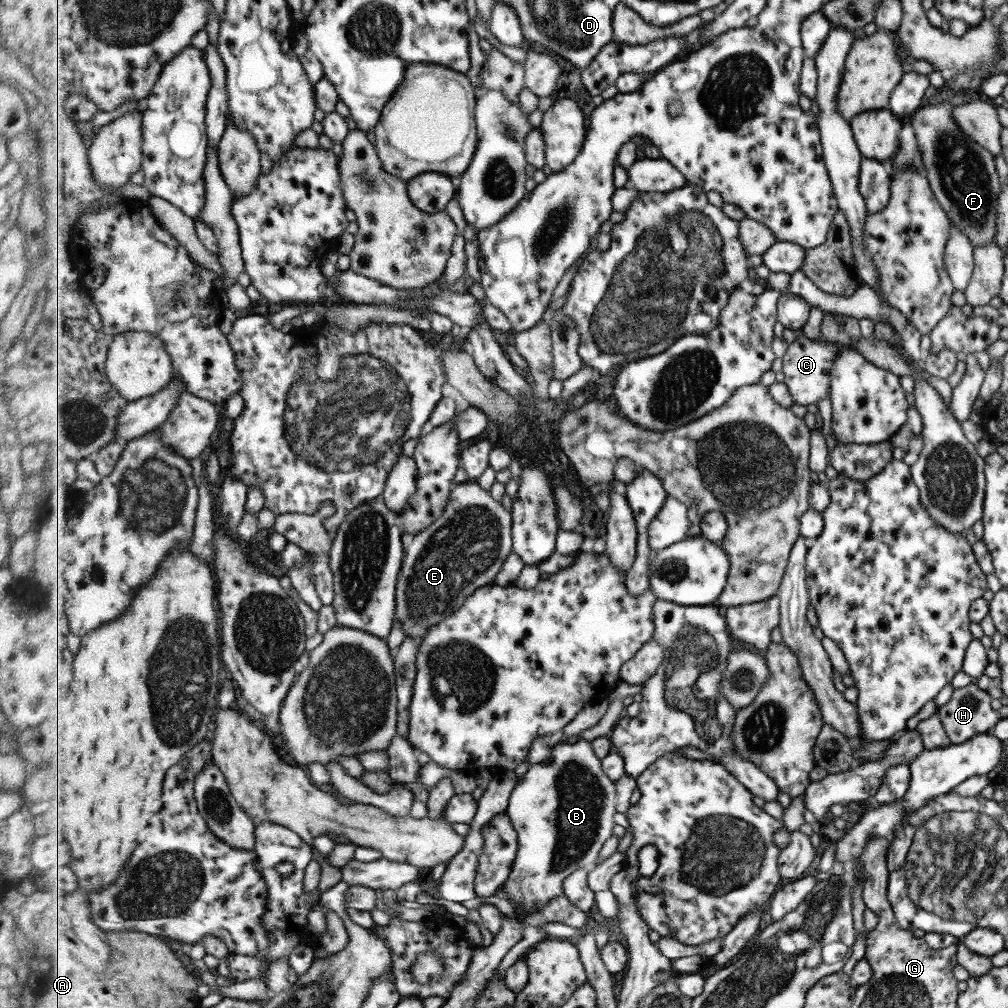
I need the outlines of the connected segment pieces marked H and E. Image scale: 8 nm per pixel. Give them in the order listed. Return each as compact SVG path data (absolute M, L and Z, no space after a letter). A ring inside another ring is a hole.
M973 682L953 689L947 702L936 710L950 744L961 744L972 736L991 731L1000 719L995 702Z
M475 481L455 485L450 494L450 501L443 517L429 529L419 532L406 550L402 564L402 574L398 581L397 615L405 636L410 636L421 643L432 626L443 622L456 610L459 610L469 596L487 585L494 585L505 561L513 553L512 512L495 500L487 489Z

